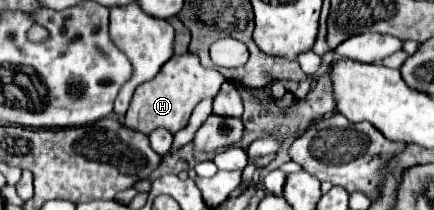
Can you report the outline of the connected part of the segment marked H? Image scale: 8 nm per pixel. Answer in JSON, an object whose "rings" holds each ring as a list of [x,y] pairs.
{"rings":[[[187,52],[183,56],[173,56],[173,60],[169,60],[169,64],[165,64],[165,68],[161,68],[153,80],[137,86],[125,114],[125,126],[143,134],[151,134],[157,128],[165,128],[175,134],[189,124],[195,106],[205,98],[213,98],[223,84],[225,76],[217,70],[203,68],[197,54]]]}

